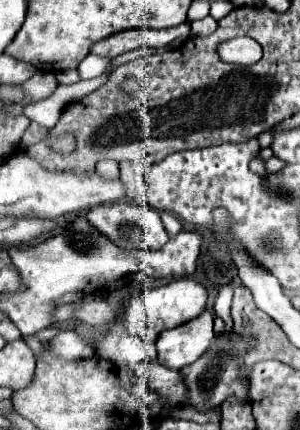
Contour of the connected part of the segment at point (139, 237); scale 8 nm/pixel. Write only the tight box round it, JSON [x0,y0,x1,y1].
[87,201,169,249]

